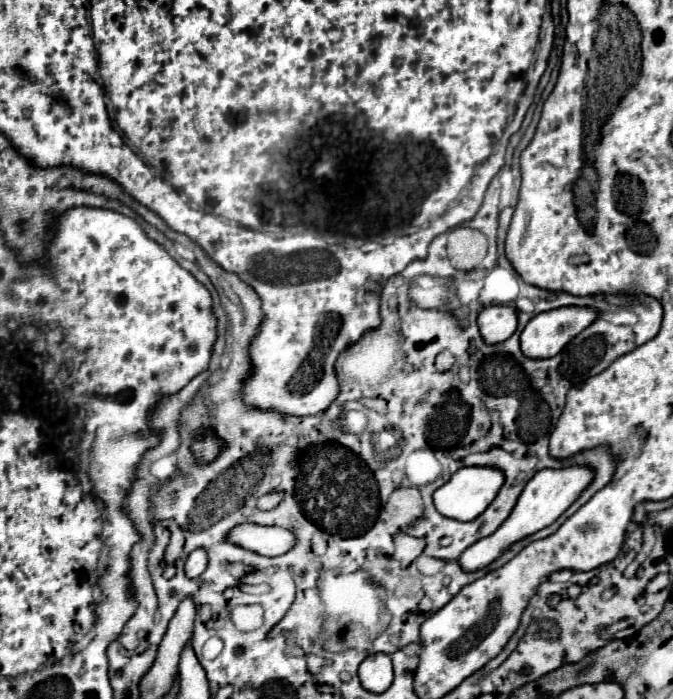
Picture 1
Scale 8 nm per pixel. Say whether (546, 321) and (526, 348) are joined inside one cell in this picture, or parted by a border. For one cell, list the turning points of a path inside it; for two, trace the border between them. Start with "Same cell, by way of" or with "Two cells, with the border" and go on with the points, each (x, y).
Same cell, by way of (537, 341)

